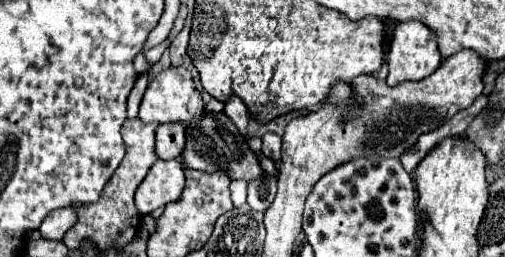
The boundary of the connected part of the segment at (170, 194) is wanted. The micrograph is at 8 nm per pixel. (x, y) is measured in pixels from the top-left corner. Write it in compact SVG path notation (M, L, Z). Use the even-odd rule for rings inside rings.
M157 160L135 192L135 204L141 214L151 214L181 196L185 186L181 160Z

